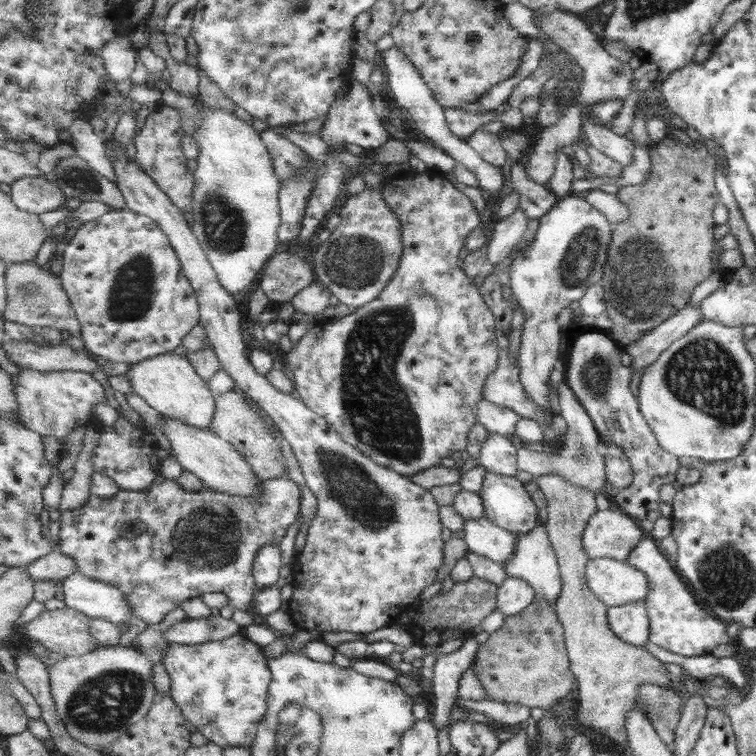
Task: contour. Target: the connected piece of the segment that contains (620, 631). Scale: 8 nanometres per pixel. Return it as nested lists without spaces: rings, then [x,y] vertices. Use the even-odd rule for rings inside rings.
[[[641,601],[606,607],[606,620],[611,633],[629,646],[645,650],[649,644],[648,618]]]

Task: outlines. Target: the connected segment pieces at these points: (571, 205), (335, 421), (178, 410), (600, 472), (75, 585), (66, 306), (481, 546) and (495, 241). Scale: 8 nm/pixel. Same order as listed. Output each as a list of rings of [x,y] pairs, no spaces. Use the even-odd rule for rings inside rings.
[[[569,194],[559,198],[558,202],[539,219],[538,228],[534,232],[531,242],[517,252],[509,263],[510,288],[513,299],[521,307],[523,316],[521,345],[519,349],[519,364],[521,367],[521,382],[524,393],[546,413],[549,413],[547,404],[547,381],[553,364],[559,358],[559,344],[563,344],[562,329],[557,324],[556,317],[561,308],[568,306],[574,300],[578,301],[586,289],[601,280],[601,266],[605,262],[607,245],[610,241],[610,232],[613,227],[599,211],[593,209],[583,195]]]
[[[427,171],[413,174],[411,178],[393,178],[385,184],[381,191],[391,210],[397,214],[399,224],[403,227],[404,253],[400,260],[398,273],[391,279],[381,296],[369,304],[353,309],[348,315],[333,320],[325,319],[315,325],[287,353],[288,367],[294,374],[295,390],[306,405],[327,420],[343,439],[358,447],[369,458],[381,466],[390,467],[399,474],[410,478],[424,470],[441,466],[441,458],[449,458],[452,452],[462,452],[469,442],[469,430],[478,422],[477,406],[484,399],[483,391],[487,377],[498,367],[496,316],[485,302],[480,288],[475,286],[473,279],[467,276],[462,267],[462,257],[466,252],[468,236],[481,225],[481,218],[471,204],[471,200],[457,190],[441,173]]]
[[[175,353],[159,355],[134,363],[128,370],[128,375],[135,392],[165,417],[175,418],[201,429],[211,429],[216,397],[189,358]]]
[[[564,378],[559,382],[556,394],[558,396],[559,412],[567,429],[556,444],[557,448],[550,453],[536,453],[526,449],[518,451],[518,470],[528,472],[532,476],[555,473],[565,478],[574,487],[587,489],[594,496],[602,493],[603,483],[606,474],[604,473],[604,458],[602,455],[602,440],[593,427],[587,413],[583,410],[582,404],[577,402],[575,395],[566,385]]]
[[[76,572],[62,581],[64,602],[91,619],[105,619],[119,627],[123,621],[133,620],[132,606],[123,591],[111,583],[92,579]]]
[[[35,261],[10,263],[7,269],[8,305],[4,318],[33,327],[67,330],[72,336],[82,338],[82,323],[75,314],[61,277],[44,270]]]
[[[484,516],[464,521],[464,539],[471,552],[482,554],[503,566],[518,549],[518,535]]]
[[[518,208],[512,215],[492,225],[491,237],[488,241],[488,262],[495,266],[505,262],[513,248],[523,240],[527,228],[527,218],[523,210]]]

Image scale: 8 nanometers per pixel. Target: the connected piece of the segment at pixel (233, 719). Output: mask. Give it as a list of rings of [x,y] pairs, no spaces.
[[[238,633],[201,645],[173,644],[161,662],[172,678],[169,692],[192,723],[211,743],[223,748],[254,744],[260,722],[268,713],[269,690],[274,677],[261,646]]]

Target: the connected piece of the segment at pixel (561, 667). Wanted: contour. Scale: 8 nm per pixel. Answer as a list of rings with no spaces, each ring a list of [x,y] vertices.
[[[536,596],[521,614],[506,617],[503,628],[490,634],[477,651],[472,670],[485,690],[485,699],[493,702],[517,703],[527,708],[549,709],[559,698],[569,694],[573,686],[573,676],[567,668],[565,647],[565,633],[558,622],[554,604],[551,605],[543,597]]]

